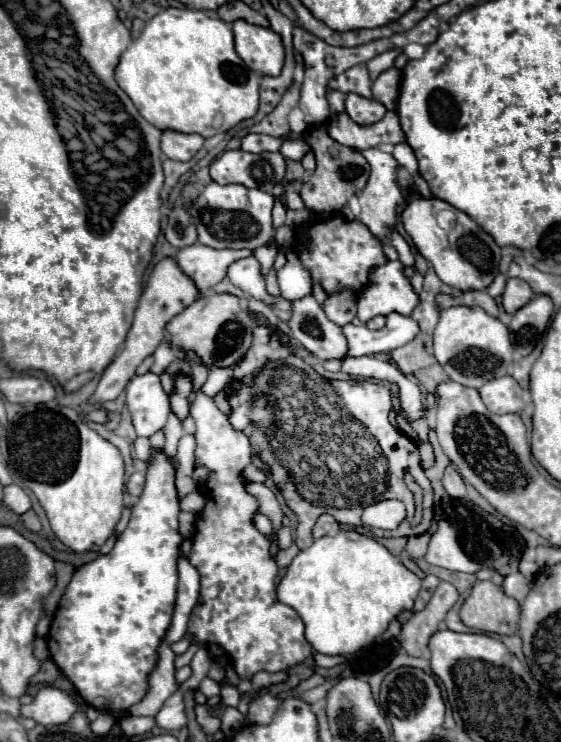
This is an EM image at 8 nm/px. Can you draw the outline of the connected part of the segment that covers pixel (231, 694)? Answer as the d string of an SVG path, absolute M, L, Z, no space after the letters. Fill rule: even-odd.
M225 684L221 688L221 698L223 698L225 706L237 706L237 702L239 702L239 690L237 690L237 686Z

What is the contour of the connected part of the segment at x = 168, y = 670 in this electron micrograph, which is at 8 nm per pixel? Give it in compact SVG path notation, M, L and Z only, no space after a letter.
M169 642L159 646L159 662L149 676L149 690L145 698L131 708L131 716L155 716L171 694L177 692L179 684L175 680L175 652Z

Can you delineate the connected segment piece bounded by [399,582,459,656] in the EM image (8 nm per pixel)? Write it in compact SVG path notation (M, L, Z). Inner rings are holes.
M441 582L429 600L427 608L413 614L401 630L399 642L411 656L421 656L421 650L429 644L429 638L437 632L449 608L457 602L459 592L451 582Z

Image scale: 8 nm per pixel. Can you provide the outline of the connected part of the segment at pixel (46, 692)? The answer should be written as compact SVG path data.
M47 686L37 692L37 698L33 698L27 706L21 708L21 716L33 718L37 724L43 726L57 726L69 722L75 710L77 704L67 692Z

